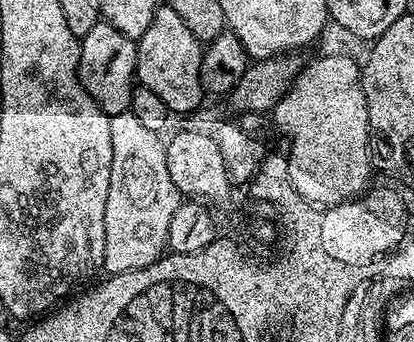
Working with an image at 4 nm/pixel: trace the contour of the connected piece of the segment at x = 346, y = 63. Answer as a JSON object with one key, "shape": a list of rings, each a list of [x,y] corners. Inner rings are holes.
{"shape":[[[321,55],[300,68],[286,95],[271,111],[271,119],[286,135],[291,185],[309,203],[326,208],[356,199],[370,186],[371,148],[367,97],[361,88],[361,67],[349,55]]]}

